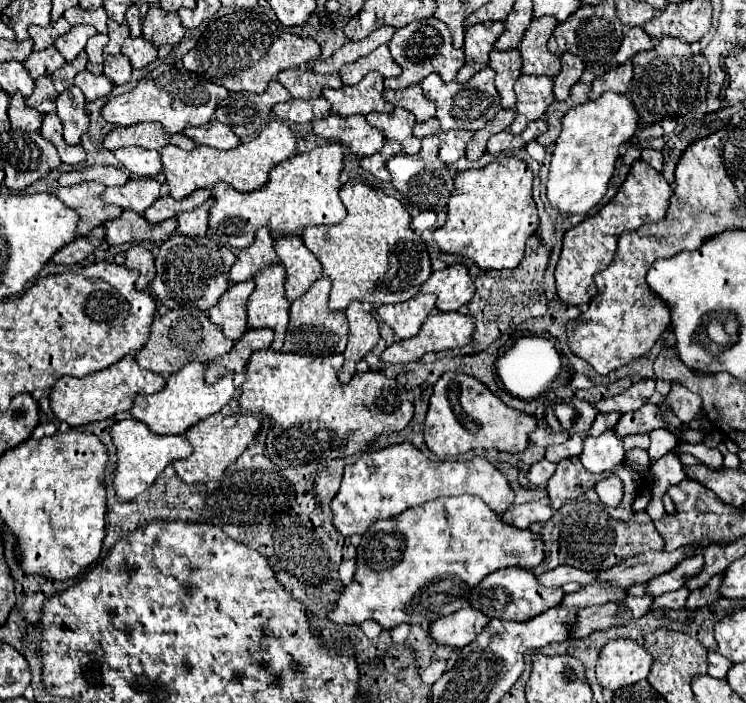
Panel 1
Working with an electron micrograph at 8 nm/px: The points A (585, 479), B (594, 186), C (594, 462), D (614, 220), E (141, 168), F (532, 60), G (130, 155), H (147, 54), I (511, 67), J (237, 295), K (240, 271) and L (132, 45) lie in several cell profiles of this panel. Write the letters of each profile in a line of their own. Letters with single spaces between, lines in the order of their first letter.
A
B
C
D
E G
F
H L
I
J
K

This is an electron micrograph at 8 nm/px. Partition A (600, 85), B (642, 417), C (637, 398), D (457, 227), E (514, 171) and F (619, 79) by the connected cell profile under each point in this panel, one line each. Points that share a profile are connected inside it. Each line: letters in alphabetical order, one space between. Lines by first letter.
A F
B
C
D E

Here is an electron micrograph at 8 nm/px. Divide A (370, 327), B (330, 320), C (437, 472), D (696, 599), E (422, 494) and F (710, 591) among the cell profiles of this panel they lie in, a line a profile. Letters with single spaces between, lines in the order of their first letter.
A
B
C E
D F

